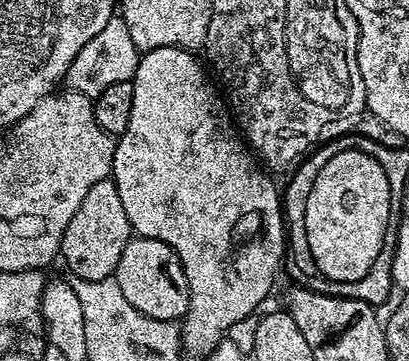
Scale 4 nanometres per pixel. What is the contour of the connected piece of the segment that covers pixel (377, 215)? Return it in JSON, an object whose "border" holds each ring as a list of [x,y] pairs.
{"border":[[[344,150],[336,154],[319,171],[319,176],[315,179],[315,184],[311,188],[311,196],[304,200],[305,204],[305,240],[310,248],[310,256],[313,258],[313,269],[322,279],[330,282],[354,282],[363,280],[367,272],[371,272],[371,264],[375,264],[375,256],[379,256],[379,248],[383,248],[383,235],[387,228],[387,212],[391,212],[391,184],[387,184],[387,172],[371,156],[367,156],[358,150]]]}

